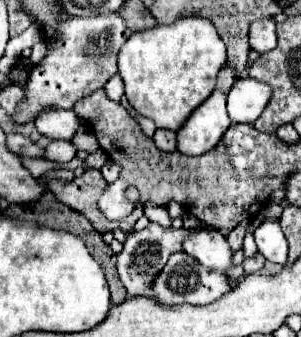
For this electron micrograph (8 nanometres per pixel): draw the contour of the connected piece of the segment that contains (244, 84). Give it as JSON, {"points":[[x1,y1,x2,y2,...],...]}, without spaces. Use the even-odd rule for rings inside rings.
{"points":[[240,78,228,92,228,116,232,124,254,124,270,100,270,88,250,78]]}

